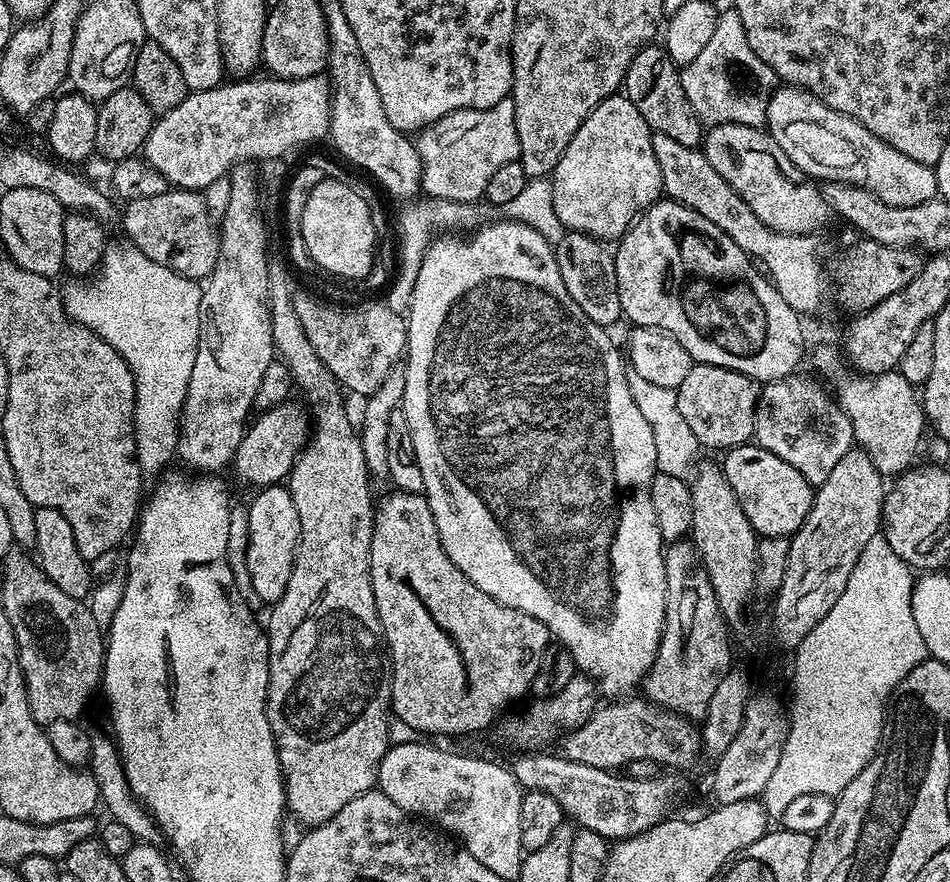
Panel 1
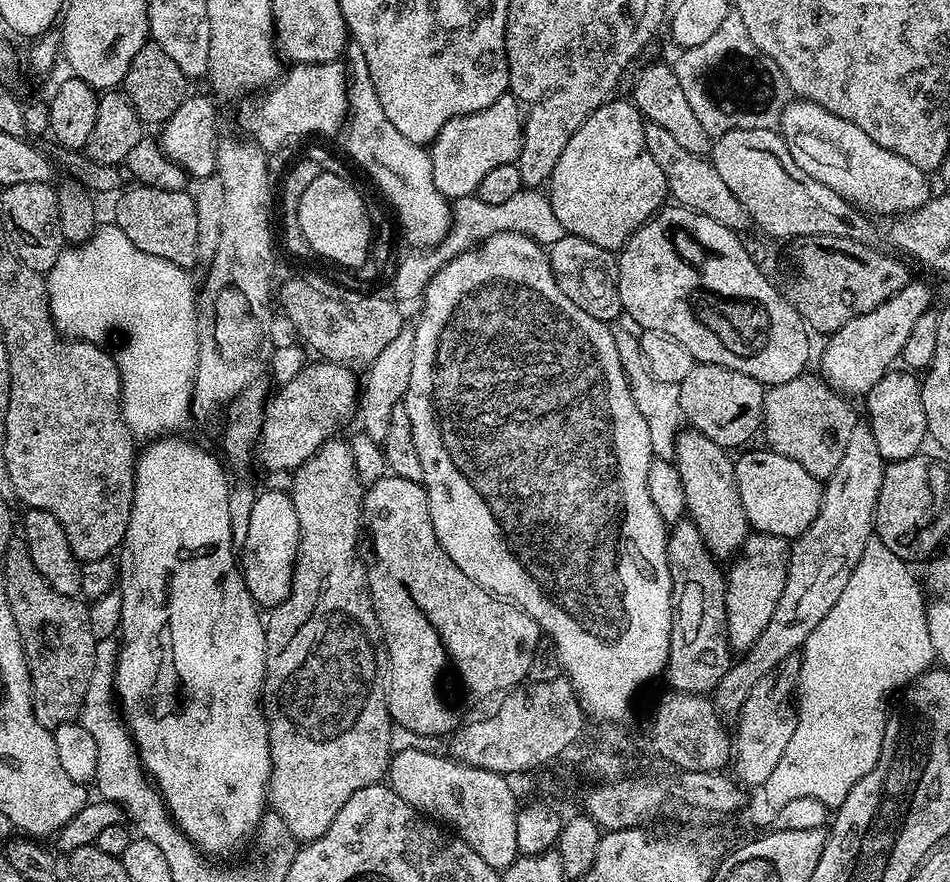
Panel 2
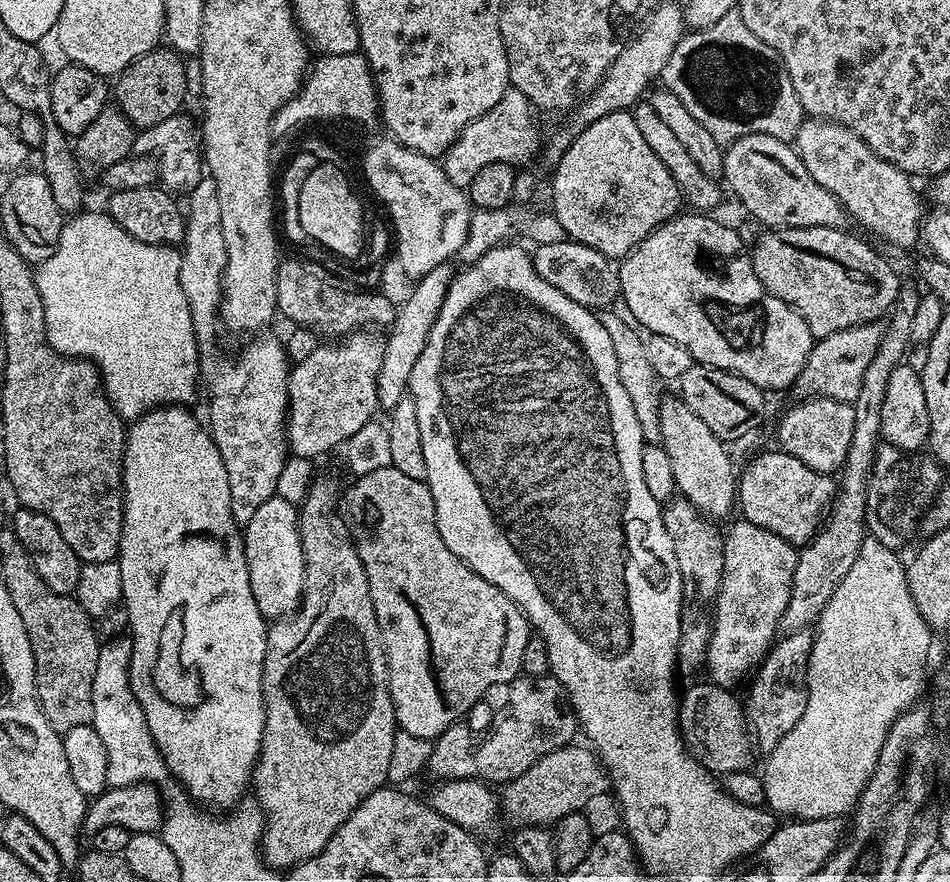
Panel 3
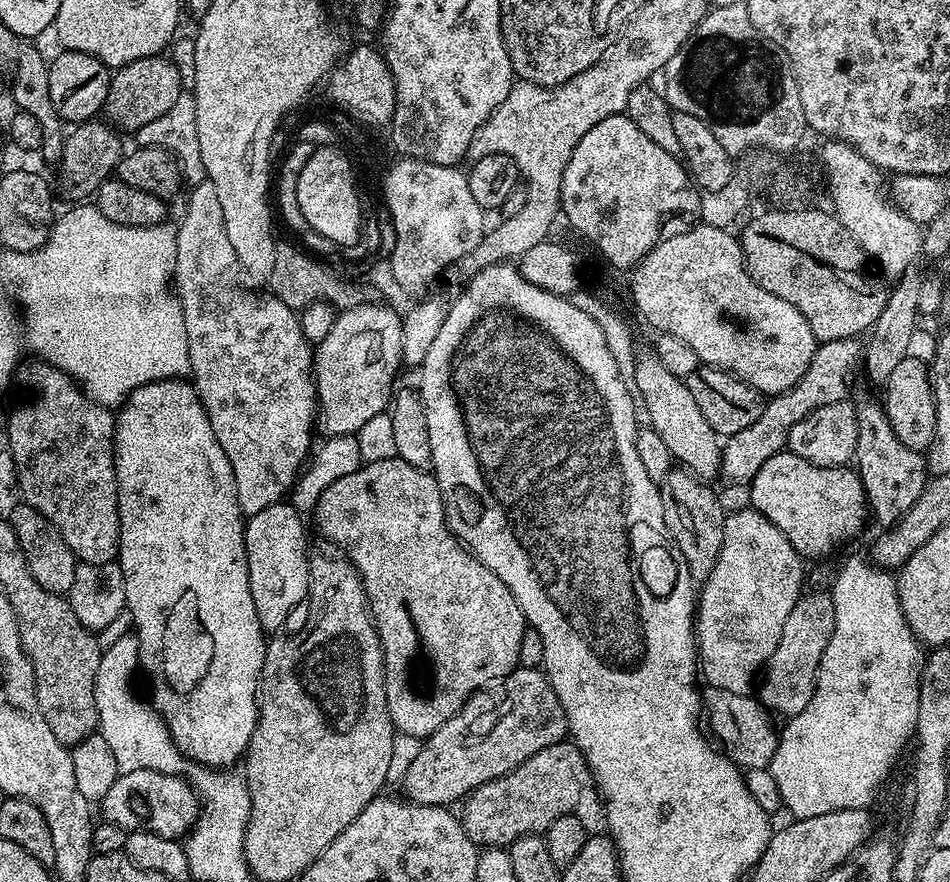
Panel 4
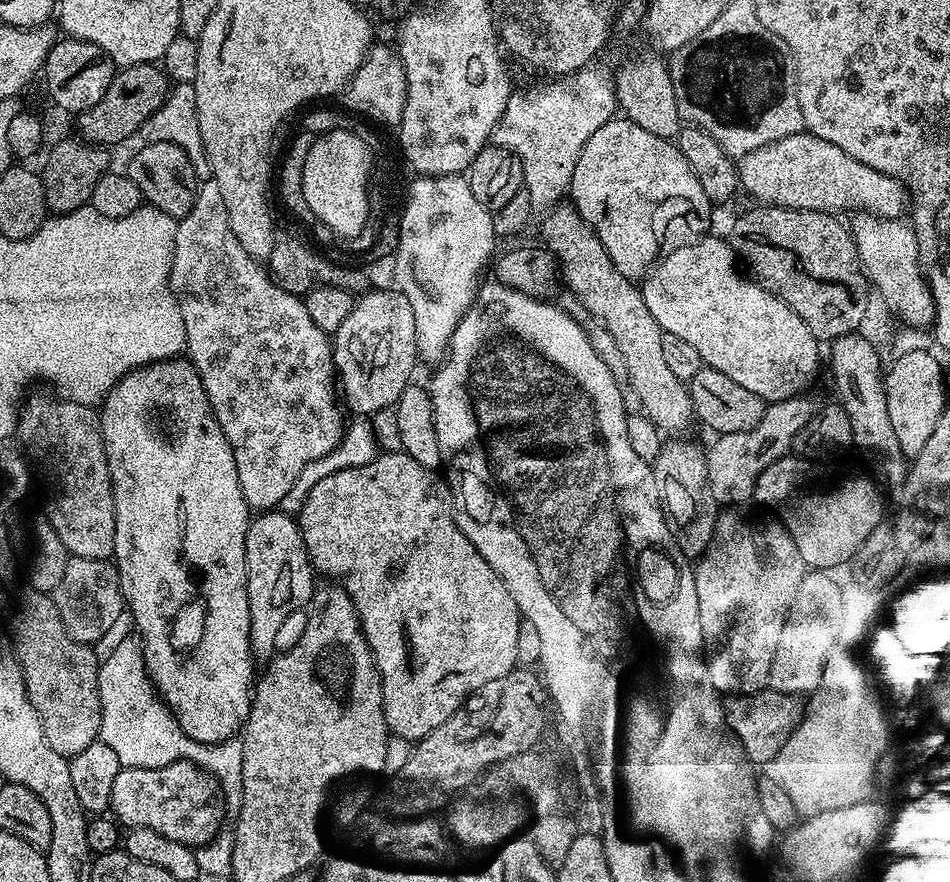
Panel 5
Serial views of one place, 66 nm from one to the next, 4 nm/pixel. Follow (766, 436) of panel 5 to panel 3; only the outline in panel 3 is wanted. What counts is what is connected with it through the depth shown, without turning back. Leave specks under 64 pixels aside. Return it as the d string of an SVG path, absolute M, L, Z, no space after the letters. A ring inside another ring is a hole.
M873 322L850 326L846 330L838 330L838 334L819 337L806 358L806 366L802 366L802 374L796 379L795 391L800 391L799 395L804 398L825 396L838 402L855 404L863 375L879 348L881 333L881 325Z

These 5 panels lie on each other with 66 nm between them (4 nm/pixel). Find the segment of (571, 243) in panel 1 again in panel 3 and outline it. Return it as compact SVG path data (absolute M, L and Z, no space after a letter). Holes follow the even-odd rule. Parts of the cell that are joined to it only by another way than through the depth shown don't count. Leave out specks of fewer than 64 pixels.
M563 240L562 242L546 242L535 245L531 253L534 262L534 270L554 290L562 290L566 298L578 302L584 308L604 310L617 303L620 296L620 274L613 257L602 254L585 244L579 244L576 240Z

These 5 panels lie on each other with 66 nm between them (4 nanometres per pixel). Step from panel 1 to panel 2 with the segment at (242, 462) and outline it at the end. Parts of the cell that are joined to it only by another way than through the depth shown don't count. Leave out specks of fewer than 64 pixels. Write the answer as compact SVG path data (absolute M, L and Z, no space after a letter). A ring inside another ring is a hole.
M315 363L305 366L298 378L283 384L280 393L267 401L258 441L258 464L272 472L291 473L301 468L357 411L355 371L343 364Z

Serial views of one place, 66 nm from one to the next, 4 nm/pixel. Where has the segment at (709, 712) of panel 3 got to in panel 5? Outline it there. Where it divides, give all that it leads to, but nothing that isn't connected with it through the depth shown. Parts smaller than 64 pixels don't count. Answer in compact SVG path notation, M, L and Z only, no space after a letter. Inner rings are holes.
M771 690L753 692L751 696L732 696L725 703L724 717L728 720L728 730L753 765L771 765L775 761L778 750L782 750L786 738L790 738L806 711L805 705L800 703L797 697Z

